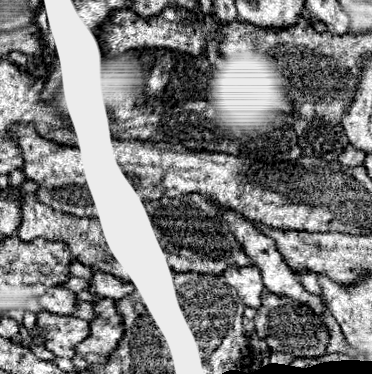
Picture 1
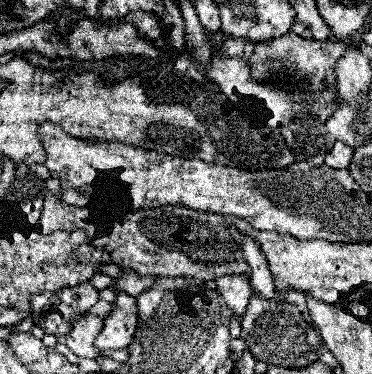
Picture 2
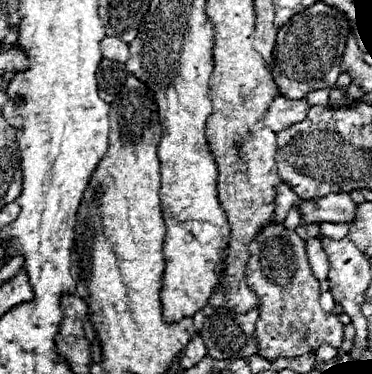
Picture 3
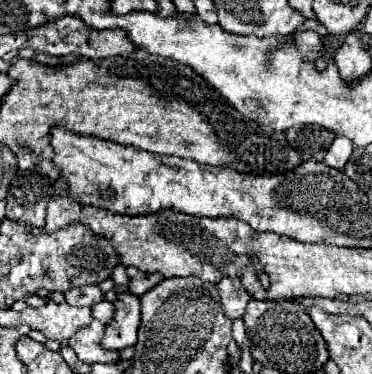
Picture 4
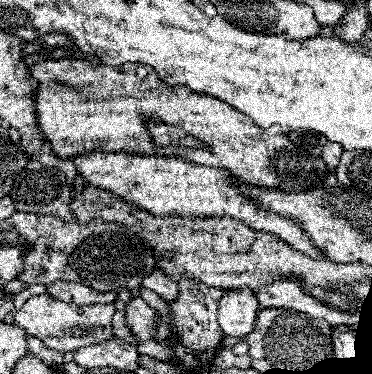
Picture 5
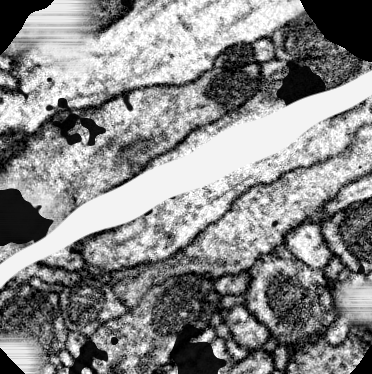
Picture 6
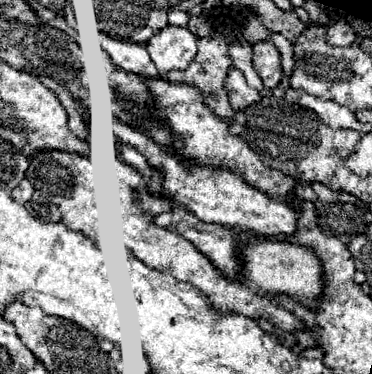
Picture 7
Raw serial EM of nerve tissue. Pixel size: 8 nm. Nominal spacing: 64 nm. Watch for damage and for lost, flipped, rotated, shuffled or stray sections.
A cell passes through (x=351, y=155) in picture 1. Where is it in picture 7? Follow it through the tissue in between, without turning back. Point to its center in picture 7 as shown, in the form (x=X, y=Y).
(x=23, y=191)

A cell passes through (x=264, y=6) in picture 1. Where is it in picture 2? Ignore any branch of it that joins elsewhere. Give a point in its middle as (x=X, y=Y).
(x=254, y=6)

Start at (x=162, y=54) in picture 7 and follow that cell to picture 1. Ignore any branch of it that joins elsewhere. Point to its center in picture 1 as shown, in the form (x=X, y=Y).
(x=246, y=280)

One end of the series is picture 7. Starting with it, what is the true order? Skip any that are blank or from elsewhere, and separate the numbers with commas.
7, 5, 6, 3, 4, 2, 1

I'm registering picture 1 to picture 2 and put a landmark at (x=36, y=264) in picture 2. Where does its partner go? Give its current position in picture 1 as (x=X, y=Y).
(x=22, y=269)

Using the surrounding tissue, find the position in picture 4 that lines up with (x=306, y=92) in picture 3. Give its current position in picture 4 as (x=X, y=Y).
(x=247, y=327)

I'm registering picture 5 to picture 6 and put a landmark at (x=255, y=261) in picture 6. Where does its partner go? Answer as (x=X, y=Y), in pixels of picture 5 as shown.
(x=185, y=283)

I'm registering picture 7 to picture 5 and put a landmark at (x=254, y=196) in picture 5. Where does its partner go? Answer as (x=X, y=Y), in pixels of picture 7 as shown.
(x=133, y=161)

